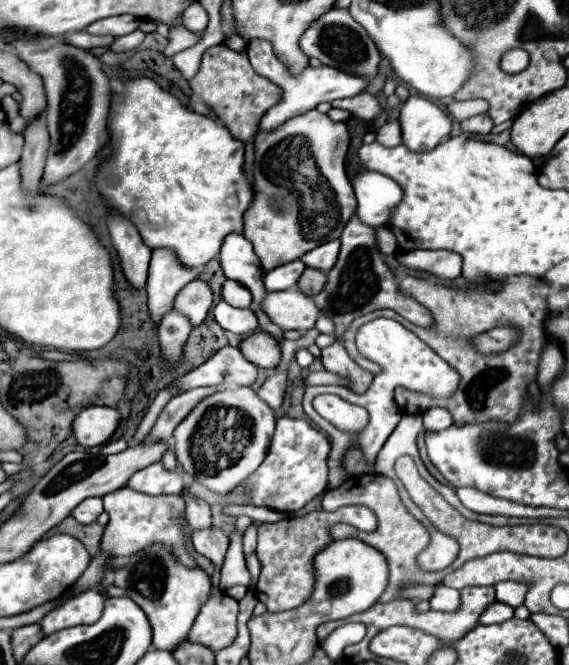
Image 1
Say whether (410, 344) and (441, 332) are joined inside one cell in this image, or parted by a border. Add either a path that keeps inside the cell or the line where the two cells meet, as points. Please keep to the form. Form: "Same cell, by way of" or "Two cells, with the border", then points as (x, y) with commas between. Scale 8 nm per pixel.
Two cells, with the border (396, 321), (401, 323), (406, 329), (409, 329), (414, 335), (417, 335), (426, 345), (432, 348), (434, 353), (437, 353), (445, 361)

